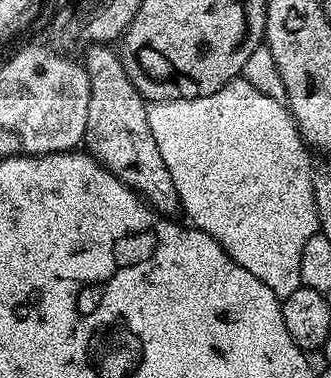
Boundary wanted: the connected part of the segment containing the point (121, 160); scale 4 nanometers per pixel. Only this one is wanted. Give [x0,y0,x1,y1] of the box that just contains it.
[81,44,181,218]

